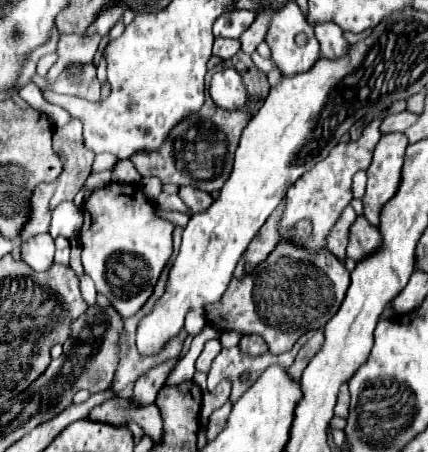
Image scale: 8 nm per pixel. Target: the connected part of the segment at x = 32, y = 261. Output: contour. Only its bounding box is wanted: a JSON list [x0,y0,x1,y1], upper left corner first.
[21,234,55,272]

